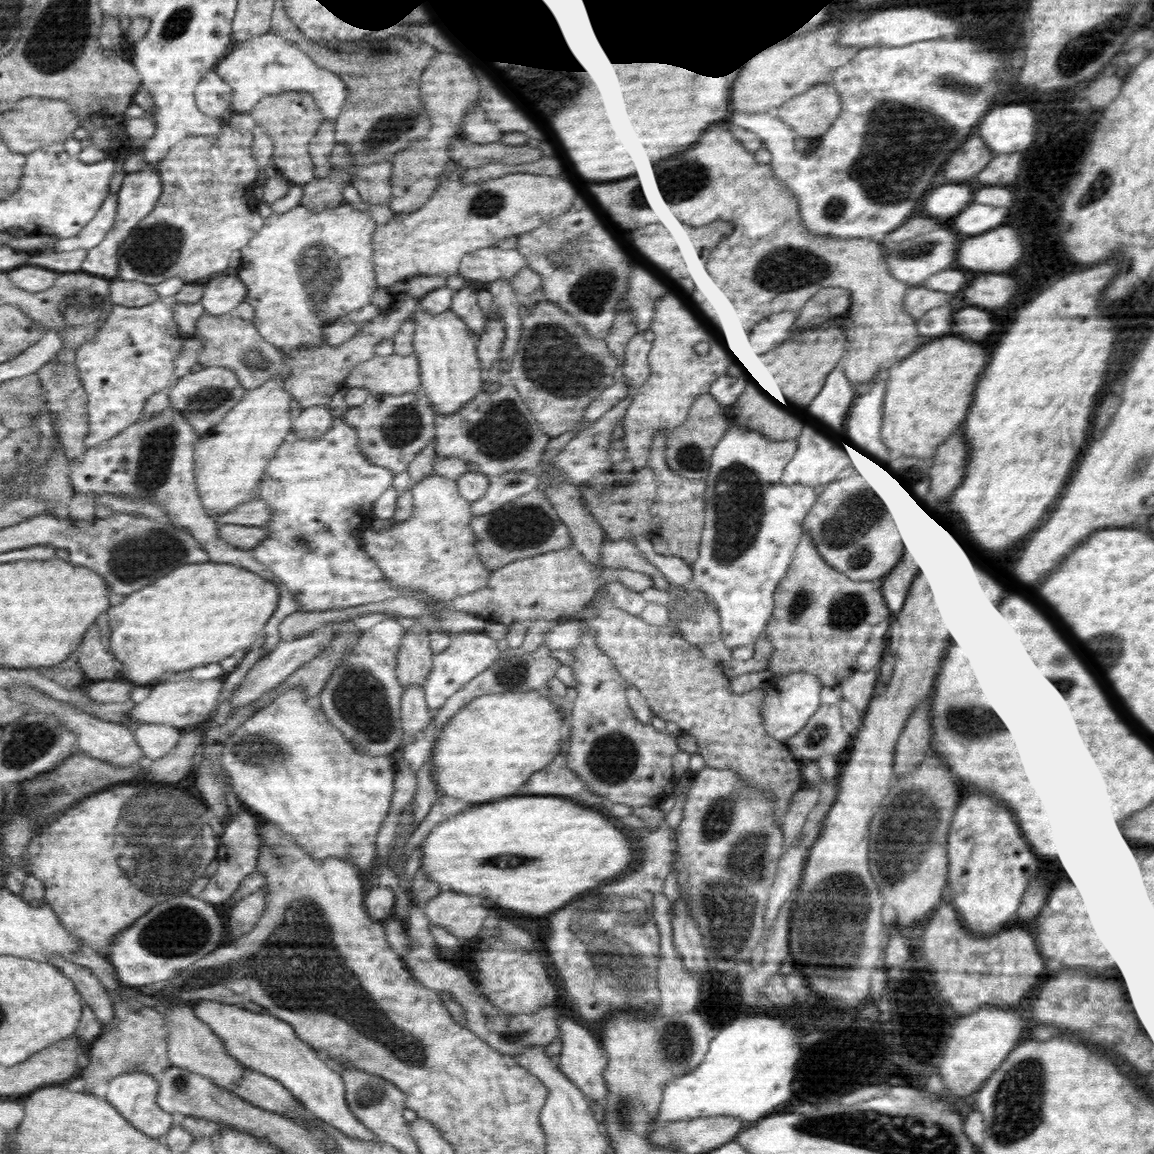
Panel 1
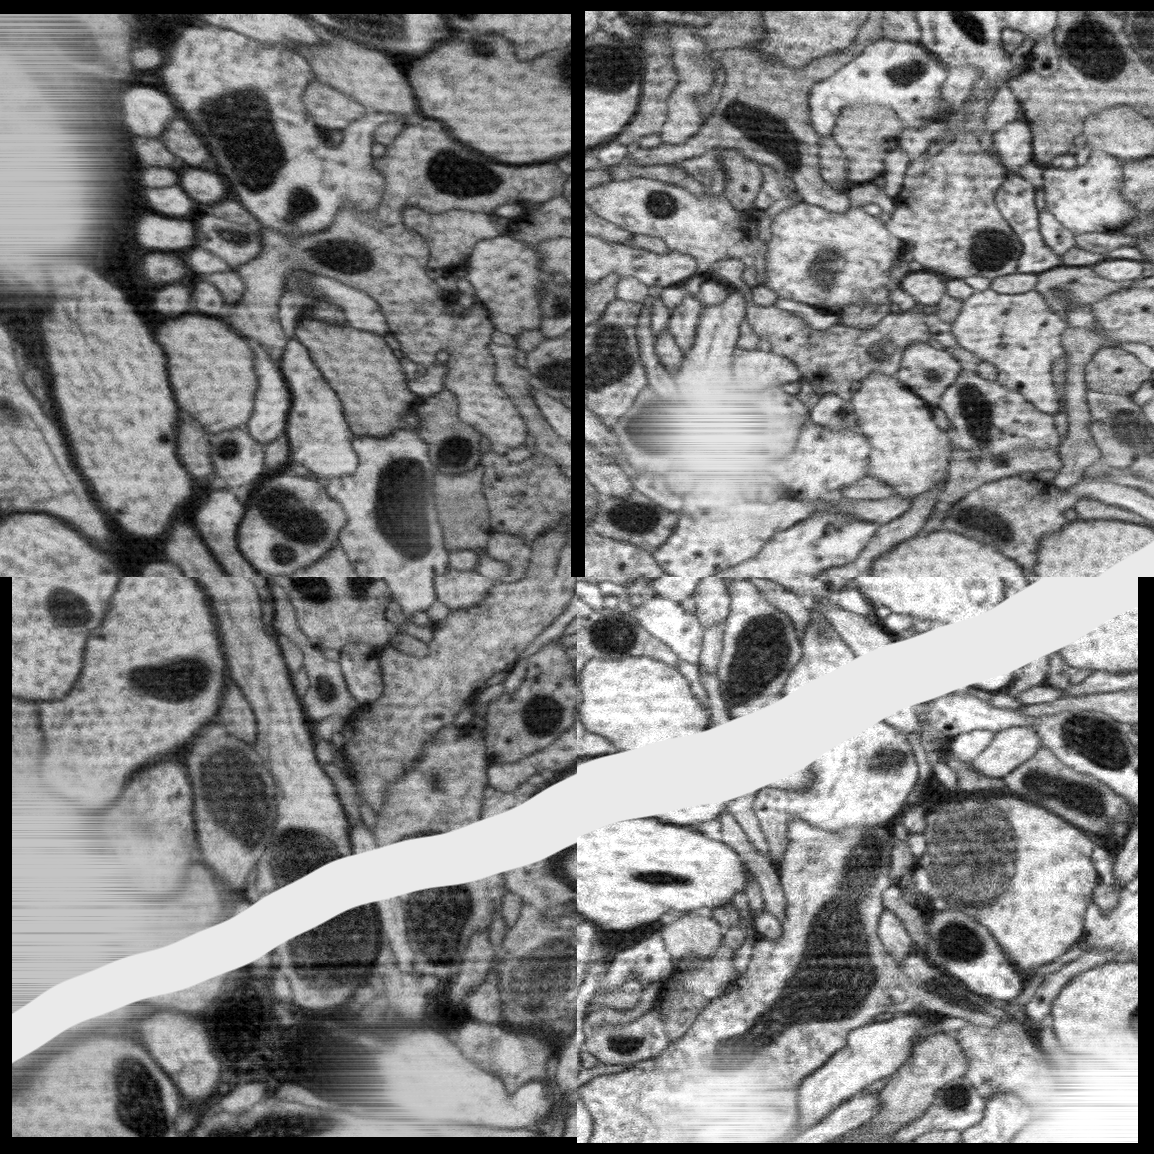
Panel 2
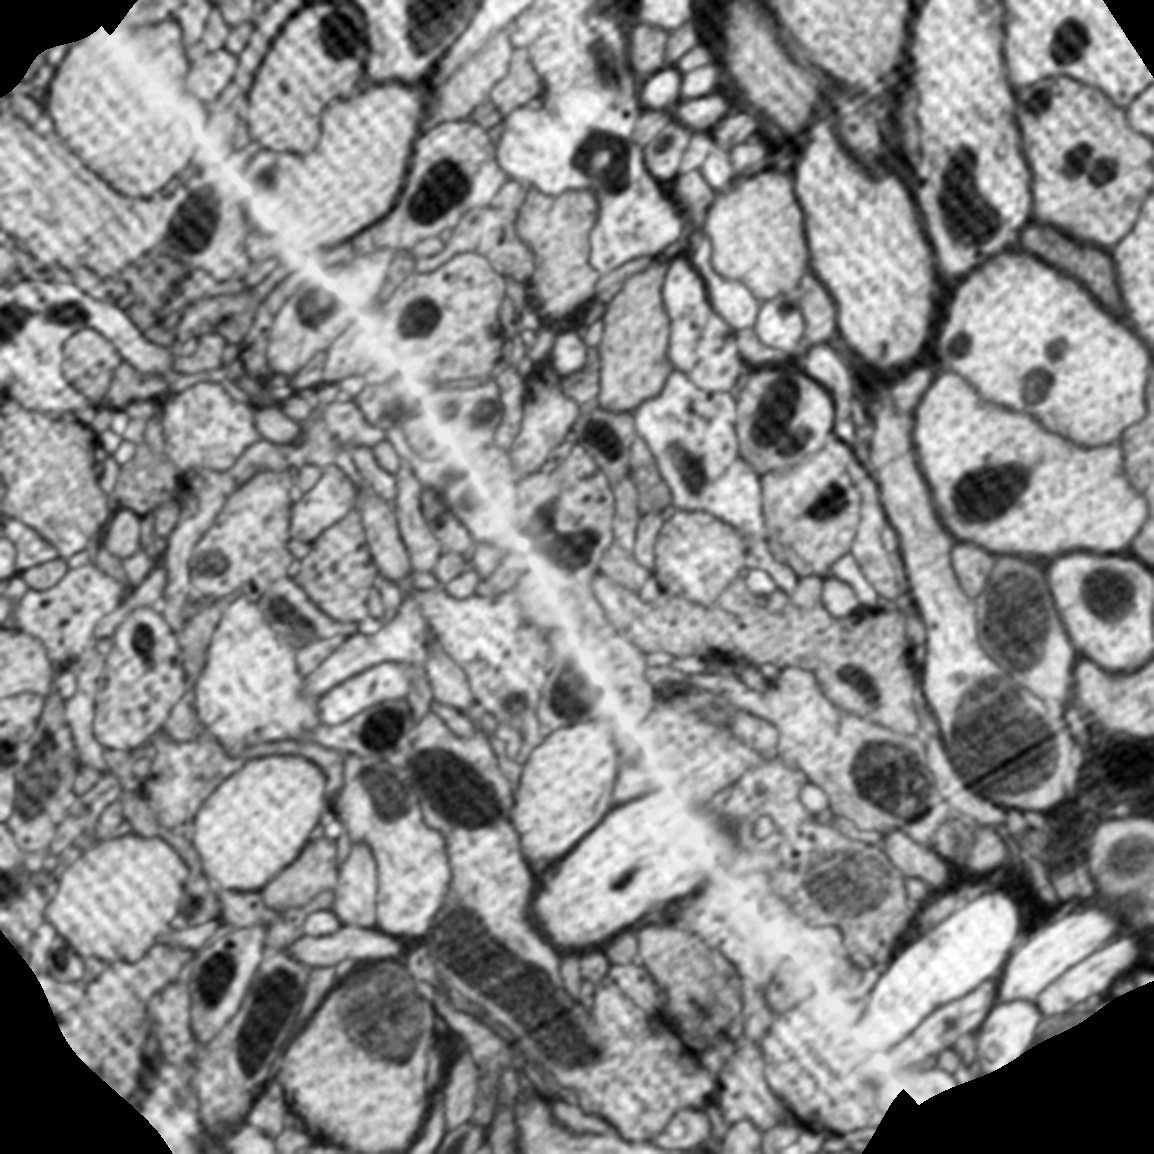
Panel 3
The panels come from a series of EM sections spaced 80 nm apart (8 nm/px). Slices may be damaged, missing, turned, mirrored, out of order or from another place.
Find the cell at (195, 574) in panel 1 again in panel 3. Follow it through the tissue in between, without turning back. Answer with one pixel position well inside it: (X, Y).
(254, 825)

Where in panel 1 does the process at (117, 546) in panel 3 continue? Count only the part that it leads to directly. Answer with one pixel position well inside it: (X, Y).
(223, 293)

